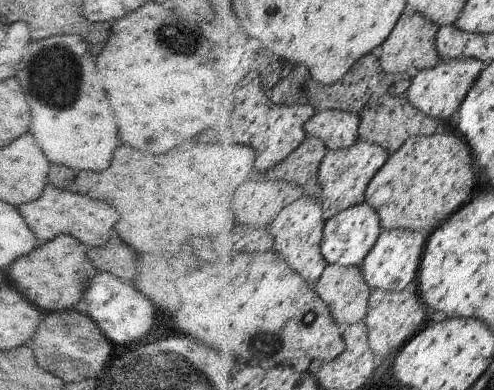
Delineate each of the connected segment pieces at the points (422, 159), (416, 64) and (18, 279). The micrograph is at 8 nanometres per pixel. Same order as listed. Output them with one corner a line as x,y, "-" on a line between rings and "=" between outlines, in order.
441,130
432,136
418,135
409,138
403,147
388,159
383,170
372,180
367,192
367,203
379,209
383,220
383,230
412,229
432,235
440,228
444,220
448,220
468,204
472,190
476,184
476,172
472,164
472,154
468,144
458,136
=
408,6
403,18
396,25
392,36
383,44
381,62
384,70
387,73
396,75
406,72
417,75
423,70
436,68
442,61
436,44
436,34
440,32
441,27
441,24
=
60,234
49,242
40,243
33,252
18,258
8,269
8,276
29,303
45,313
74,309
74,304
81,301
90,280
98,274
88,258
88,244
83,244
69,235

